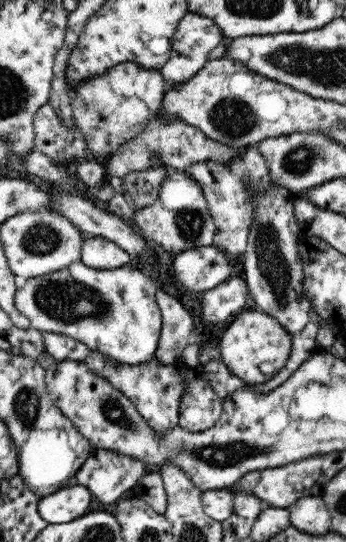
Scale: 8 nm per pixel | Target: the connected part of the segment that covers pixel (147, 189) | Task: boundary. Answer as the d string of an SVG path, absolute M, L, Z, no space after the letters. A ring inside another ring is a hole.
M156 166L128 173L126 178L122 178L136 209L157 205L160 186L170 172L164 166Z

